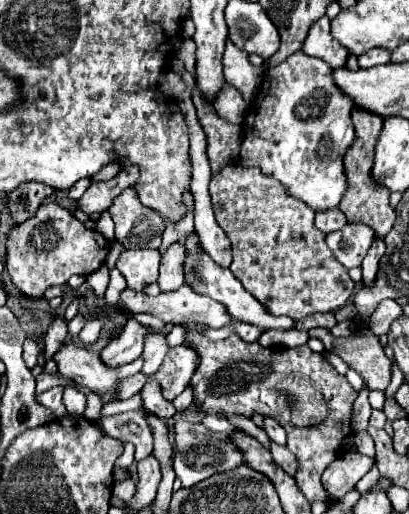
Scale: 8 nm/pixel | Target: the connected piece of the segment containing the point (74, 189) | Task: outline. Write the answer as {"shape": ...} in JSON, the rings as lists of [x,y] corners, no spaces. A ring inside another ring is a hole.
{"shape":[[[83,178],[79,180],[69,189],[69,198],[74,201],[78,201],[90,186],[90,184],[90,178]]]}

